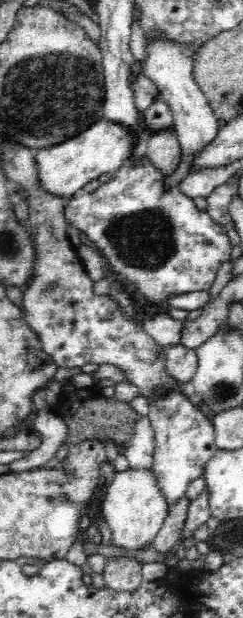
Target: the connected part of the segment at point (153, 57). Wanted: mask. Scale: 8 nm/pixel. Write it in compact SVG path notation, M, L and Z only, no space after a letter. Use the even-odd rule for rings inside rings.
M156 31L152 35L144 36L147 45L141 75L154 82L156 89L158 89L159 99L163 100L172 111L173 123L171 128L176 132L181 149L181 162L170 177L165 177L163 183L165 190L170 190L177 188L190 172L188 171L188 161L190 161L192 153L200 151L202 147L206 147L216 137L220 123L214 116L212 108L208 106L206 96L204 96L202 90L196 84L194 76L192 76L193 56L195 55L196 46L172 42L172 40L166 38L163 31Z

